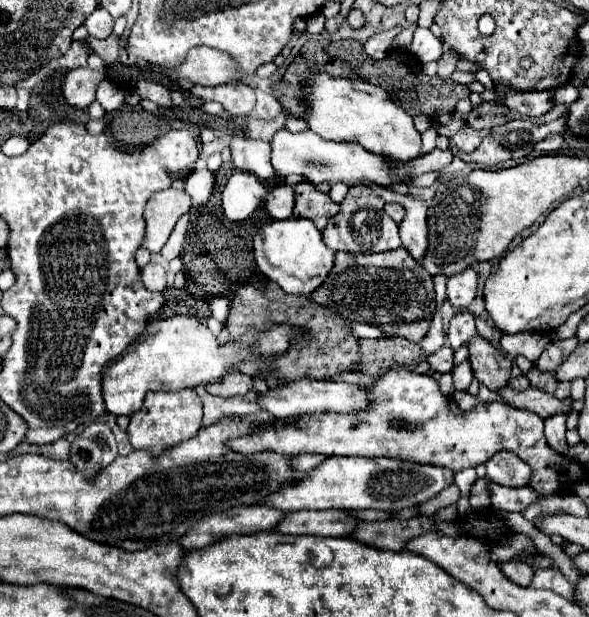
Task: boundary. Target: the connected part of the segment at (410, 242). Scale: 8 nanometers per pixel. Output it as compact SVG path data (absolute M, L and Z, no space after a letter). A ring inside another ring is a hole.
M361 183L361 185L373 189L381 199L391 199L405 207L407 213L403 223L399 225L401 241L403 241L403 247L413 255L413 259L421 263L429 245L427 243L427 203L423 199L415 199L409 195L397 195L389 189L377 187L375 183Z

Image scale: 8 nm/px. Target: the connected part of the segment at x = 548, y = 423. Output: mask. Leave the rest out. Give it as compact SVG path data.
M551 415L545 419L545 437L549 447L553 447L557 453L563 453L567 447L565 441L565 415Z

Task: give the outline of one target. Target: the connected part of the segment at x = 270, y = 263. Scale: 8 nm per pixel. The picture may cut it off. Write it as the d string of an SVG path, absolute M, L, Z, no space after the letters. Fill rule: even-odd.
M291 217L283 221L271 221L259 229L253 239L253 247L259 271L291 295L311 297L327 281L335 263L335 251L323 243L321 231L317 231L309 219Z

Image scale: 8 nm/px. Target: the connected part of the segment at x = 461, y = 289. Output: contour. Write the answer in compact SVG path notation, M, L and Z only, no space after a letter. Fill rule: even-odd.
M467 267L457 275L447 277L447 297L453 307L467 309L477 295L477 273Z

